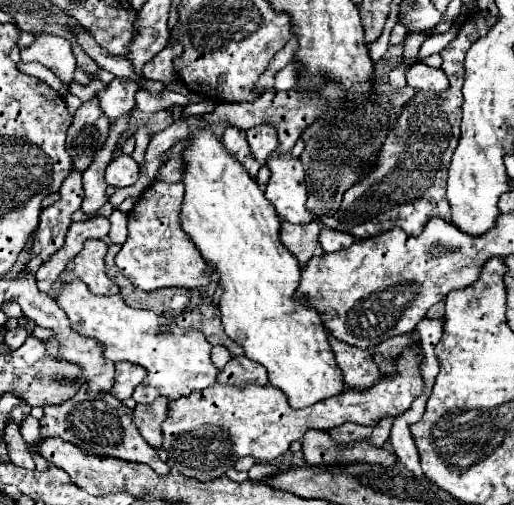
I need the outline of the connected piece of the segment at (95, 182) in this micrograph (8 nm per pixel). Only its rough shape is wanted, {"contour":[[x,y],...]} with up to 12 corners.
{"contour":[[128,115],[110,125],[110,137],[96,153],[84,179],[82,213],[92,217],[110,199],[104,169],[120,135]]}

